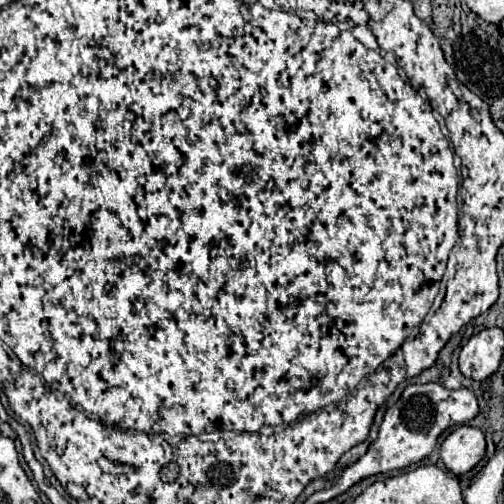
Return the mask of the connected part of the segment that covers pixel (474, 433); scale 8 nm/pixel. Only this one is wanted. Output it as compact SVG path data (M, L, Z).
M461 426L441 444L441 460L453 474L465 474L485 456L485 436L479 428Z

